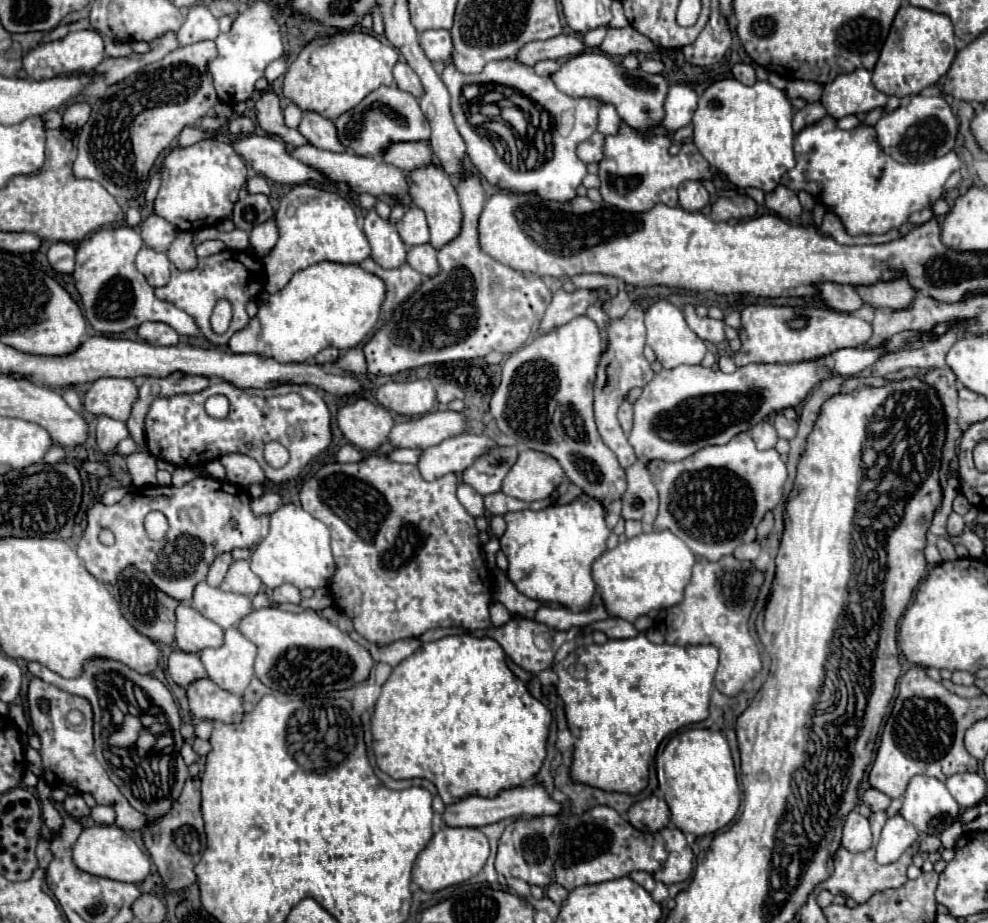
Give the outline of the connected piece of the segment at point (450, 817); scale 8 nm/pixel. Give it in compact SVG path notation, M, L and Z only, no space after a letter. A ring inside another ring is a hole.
M529 785L527 787L515 787L501 791L495 799L485 799L485 797L465 797L455 805L449 805L447 811L443 813L443 821L447 827L483 827L489 823L497 823L501 819L513 817L513 815L557 815L561 811L561 805L553 801L543 785Z

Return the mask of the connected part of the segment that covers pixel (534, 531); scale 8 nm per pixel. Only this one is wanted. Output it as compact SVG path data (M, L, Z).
M583 495L571 505L551 505L541 511L517 511L505 515L507 531L501 537L501 551L509 559L509 581L529 599L539 603L559 603L569 611L589 611L595 595L591 575L593 561L605 551L609 527L603 505Z

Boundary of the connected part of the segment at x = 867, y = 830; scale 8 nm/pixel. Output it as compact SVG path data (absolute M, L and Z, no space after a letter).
M851 811L845 819L843 825L843 843L845 849L849 849L851 853L857 851L865 851L871 847L871 827L869 821L859 813L859 811Z

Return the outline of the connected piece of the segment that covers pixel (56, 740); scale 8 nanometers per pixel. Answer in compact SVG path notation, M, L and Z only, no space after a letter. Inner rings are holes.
M37 677L31 679L29 691L29 717L31 727L35 735L41 739L41 759L43 759L43 777L49 787L63 789L67 795L79 795L79 793L91 793L99 805L113 805L117 813L117 827L123 831L139 831L149 821L147 815L135 811L129 801L123 797L119 787L109 779L103 765L95 759L95 747L93 747L93 709L91 703L83 697L71 695L67 691L61 691L59 687L45 683ZM79 709L85 715L83 727L73 727L67 723L67 713Z

